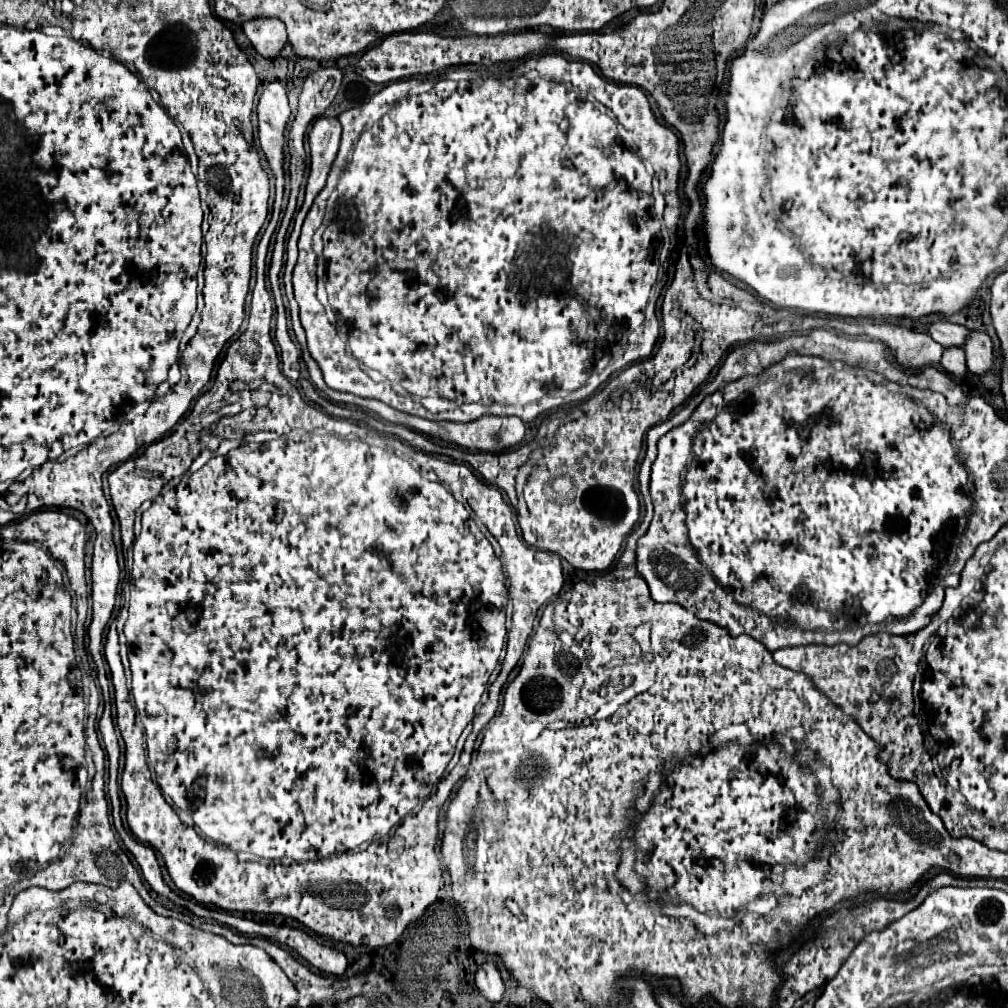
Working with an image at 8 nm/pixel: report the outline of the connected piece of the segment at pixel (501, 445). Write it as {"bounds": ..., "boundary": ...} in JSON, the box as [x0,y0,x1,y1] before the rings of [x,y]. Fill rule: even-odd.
{"bounds":[289,299,527,453],"boundary":[[[289,299],[289,315],[291,315],[291,321],[293,321],[293,331],[295,331],[295,337],[299,341],[299,345],[303,347],[303,361],[307,365],[307,371],[311,375],[311,381],[315,383],[315,387],[319,387],[319,391],[323,391],[331,401],[335,403],[343,403],[343,405],[355,405],[359,409],[365,409],[369,413],[375,413],[377,417],[389,421],[389,423],[399,423],[399,425],[405,425],[405,427],[411,427],[423,435],[429,435],[429,437],[437,437],[437,439],[443,439],[447,443],[455,443],[463,449],[469,449],[469,451],[485,451],[485,453],[501,453],[501,451],[507,451],[507,449],[513,449],[513,447],[519,447],[523,441],[525,441],[525,433],[527,433],[527,427],[525,423],[519,419],[519,417],[491,417],[491,415],[485,415],[481,419],[475,419],[475,421],[469,421],[469,423],[451,423],[451,421],[427,421],[427,419],[421,419],[421,417],[413,417],[413,415],[407,415],[403,411],[397,411],[381,401],[375,401],[375,399],[361,399],[361,397],[355,397],[351,393],[339,393],[339,391],[333,391],[325,385],[323,381],[323,375],[317,367],[317,363],[311,359],[309,351],[307,351],[307,345],[305,345],[305,331],[301,327],[301,321],[299,321],[299,311],[297,311],[297,303],[295,299]]]}

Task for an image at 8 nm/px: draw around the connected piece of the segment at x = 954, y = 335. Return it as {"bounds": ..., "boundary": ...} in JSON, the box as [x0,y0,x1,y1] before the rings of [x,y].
{"bounds":[927,319,969,347],"boundary":[[[939,319],[939,321],[929,323],[927,331],[943,347],[963,347],[963,343],[965,343],[965,339],[969,335],[967,327],[955,325],[955,323],[947,321],[947,319]]]}

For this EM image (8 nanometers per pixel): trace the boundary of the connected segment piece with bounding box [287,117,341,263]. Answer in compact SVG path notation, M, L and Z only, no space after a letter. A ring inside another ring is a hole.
M319 117L311 131L309 131L309 155L311 155L311 167L309 167L309 179L305 187L305 201L301 209L295 215L295 225L287 241L287 263L297 261L297 239L303 225L303 219L307 211L311 209L313 199L323 189L327 173L335 161L337 149L341 139L341 123L335 117Z

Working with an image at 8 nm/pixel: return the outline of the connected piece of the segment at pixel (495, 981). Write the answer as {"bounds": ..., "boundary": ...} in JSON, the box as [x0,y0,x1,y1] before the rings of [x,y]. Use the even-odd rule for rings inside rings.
{"bounds":[475,959,505,1001],"boundary":[[[487,959],[483,965],[479,965],[479,969],[475,973],[475,985],[479,987],[479,991],[483,993],[485,999],[501,1001],[501,997],[505,993],[505,985],[501,979],[499,967],[493,959]]]}

